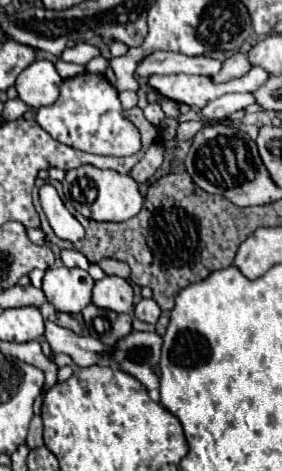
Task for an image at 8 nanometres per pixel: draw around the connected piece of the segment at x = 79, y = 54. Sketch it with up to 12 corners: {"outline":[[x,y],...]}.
{"outline":[[76,44],[60,60],[88,64],[100,52],[90,44]]}

